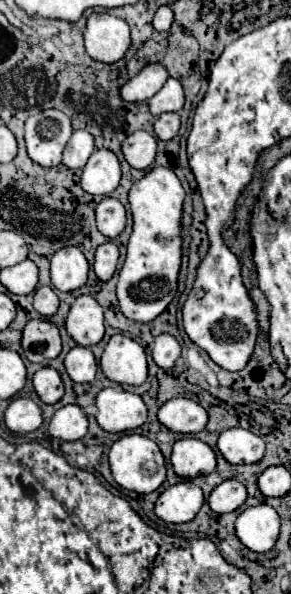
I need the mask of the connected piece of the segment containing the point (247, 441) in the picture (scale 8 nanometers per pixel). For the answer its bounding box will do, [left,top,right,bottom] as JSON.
[218,428,264,464]

